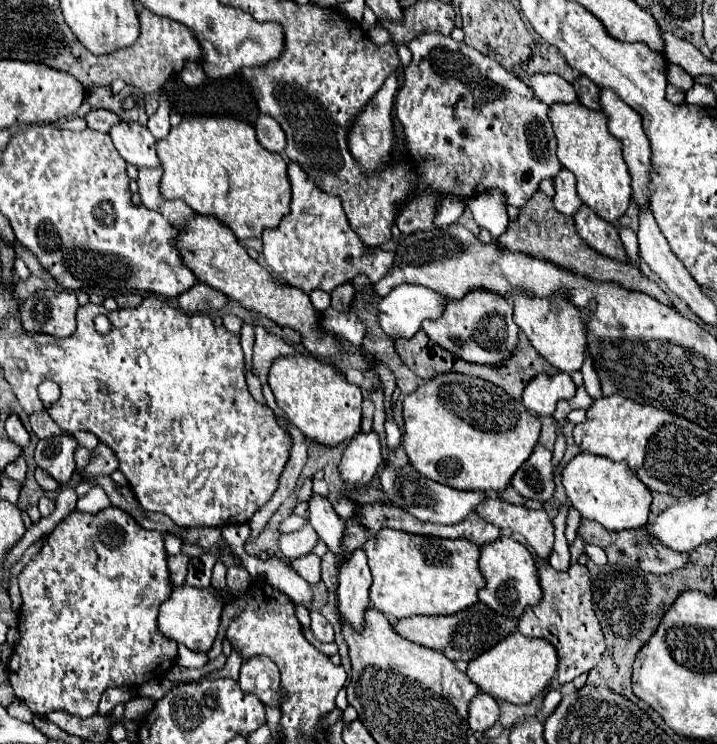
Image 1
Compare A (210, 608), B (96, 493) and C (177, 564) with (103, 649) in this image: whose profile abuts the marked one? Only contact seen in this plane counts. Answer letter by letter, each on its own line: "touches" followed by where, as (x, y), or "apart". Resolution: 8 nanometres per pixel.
A: touches (157, 621)
B: touches (94, 512)
C: touches (168, 572)

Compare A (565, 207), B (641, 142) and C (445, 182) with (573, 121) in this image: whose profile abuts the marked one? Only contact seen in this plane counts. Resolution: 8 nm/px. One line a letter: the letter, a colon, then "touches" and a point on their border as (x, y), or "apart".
A: touches (576, 183)
B: touches (622, 151)
C: touches (555, 137)

